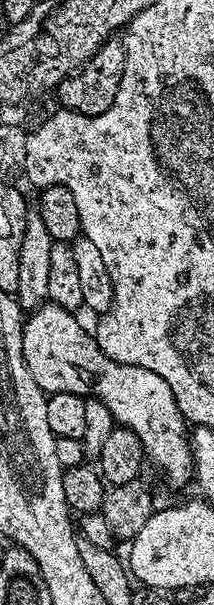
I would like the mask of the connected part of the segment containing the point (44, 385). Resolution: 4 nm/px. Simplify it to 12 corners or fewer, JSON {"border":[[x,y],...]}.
{"border":[[74,312],[24,320],[23,361],[49,395],[105,403],[173,487],[194,478],[175,393],[105,355]]}

